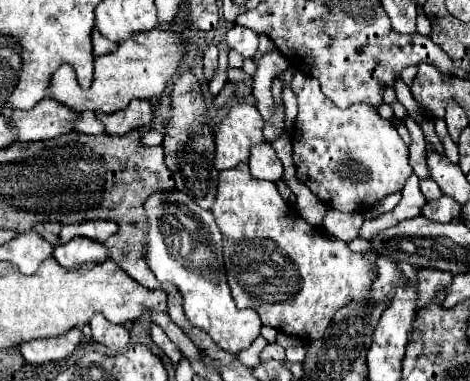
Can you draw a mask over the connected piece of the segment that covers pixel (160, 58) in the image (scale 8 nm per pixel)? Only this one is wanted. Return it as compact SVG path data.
M155 29L145 35L135 35L123 41L115 53L101 55L95 59L95 79L87 91L83 91L77 85L75 71L69 65L65 65L59 67L59 71L53 75L49 95L59 103L75 109L77 113L83 111L113 113L127 107L131 99L151 99L163 95L167 85L171 83L171 77L177 73L177 65L183 53L185 53L185 43L179 33Z

